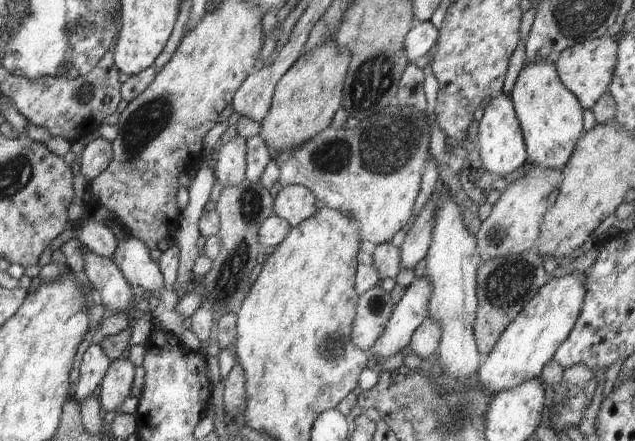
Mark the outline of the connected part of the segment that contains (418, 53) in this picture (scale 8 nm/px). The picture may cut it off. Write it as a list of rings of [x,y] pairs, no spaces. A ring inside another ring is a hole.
[[[431,20],[416,22],[411,31],[405,36],[404,50],[409,61],[419,63],[428,51],[438,42],[438,30]]]

